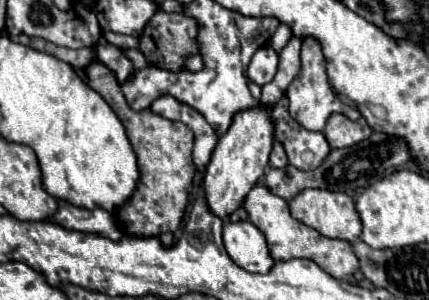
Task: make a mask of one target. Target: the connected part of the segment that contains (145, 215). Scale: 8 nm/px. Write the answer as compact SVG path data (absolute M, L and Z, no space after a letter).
M91 62L85 68L85 74L87 74L89 86L95 88L95 92L99 92L107 100L107 104L111 104L111 108L123 122L127 136L131 140L131 146L137 154L137 162L139 162L141 178L137 182L137 190L125 206L115 210L115 220L119 214L121 230L133 236L159 236L163 232L175 232L183 218L189 192L191 192L191 184L193 184L193 176L197 170L191 160L193 132L185 124L165 120L159 114L153 114L151 110L133 112L129 104L125 102L121 86L115 80L115 74L105 64Z

